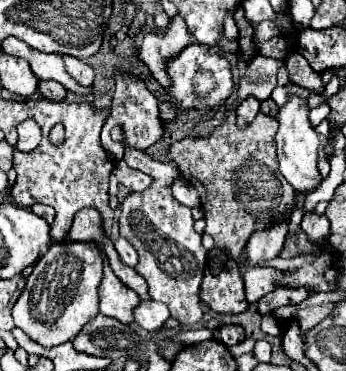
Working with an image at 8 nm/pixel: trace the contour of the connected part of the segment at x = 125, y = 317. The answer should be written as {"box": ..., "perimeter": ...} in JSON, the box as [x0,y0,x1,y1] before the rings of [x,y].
{"box":[98,250,138,324],"perimeter":[[[100,250],[102,260],[104,260],[104,276],[98,288],[100,294],[100,314],[104,316],[112,316],[124,324],[130,324],[132,318],[132,308],[138,304],[138,294],[134,290],[130,290],[128,286],[124,286],[112,272],[110,262],[104,254],[104,250]]]}

